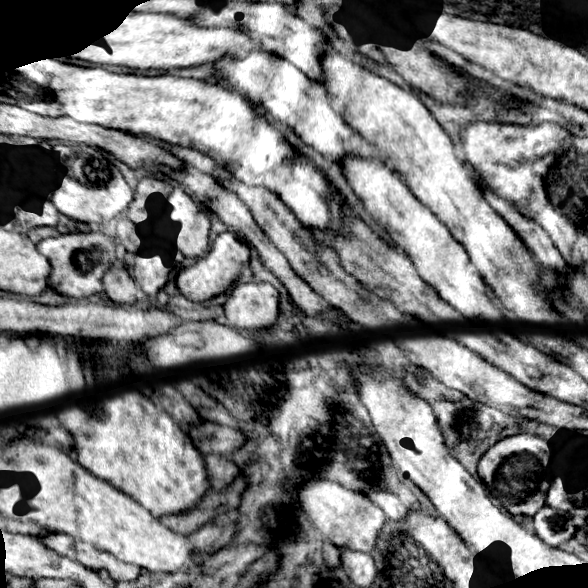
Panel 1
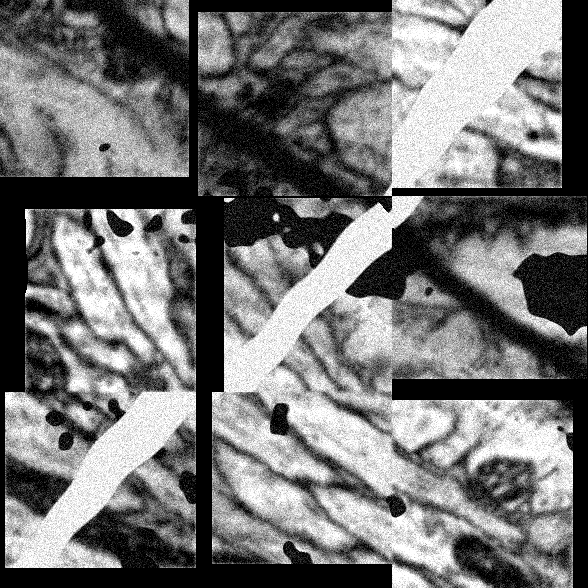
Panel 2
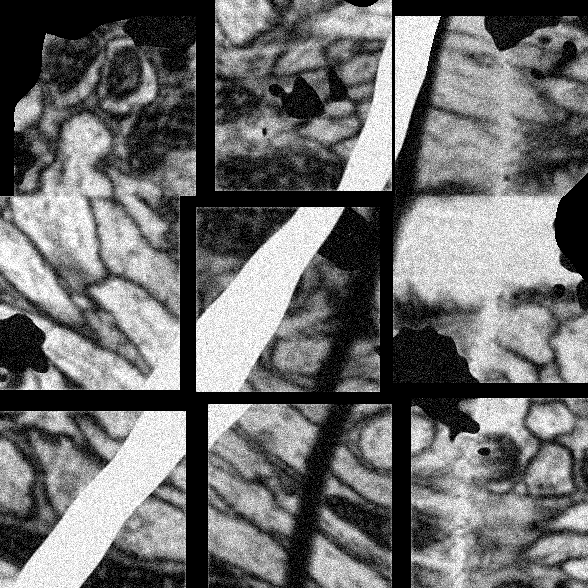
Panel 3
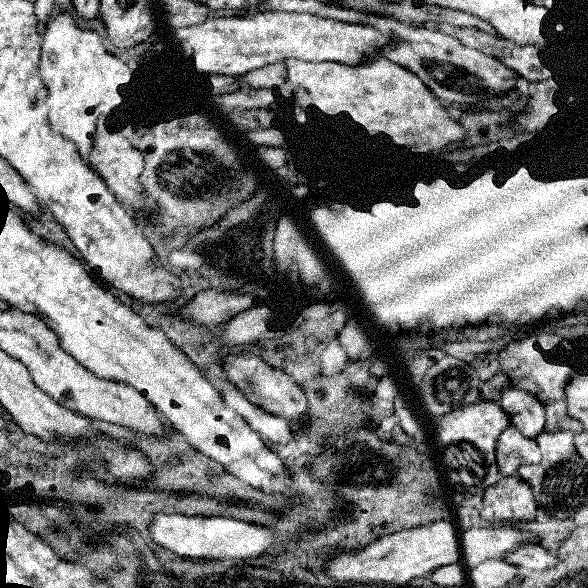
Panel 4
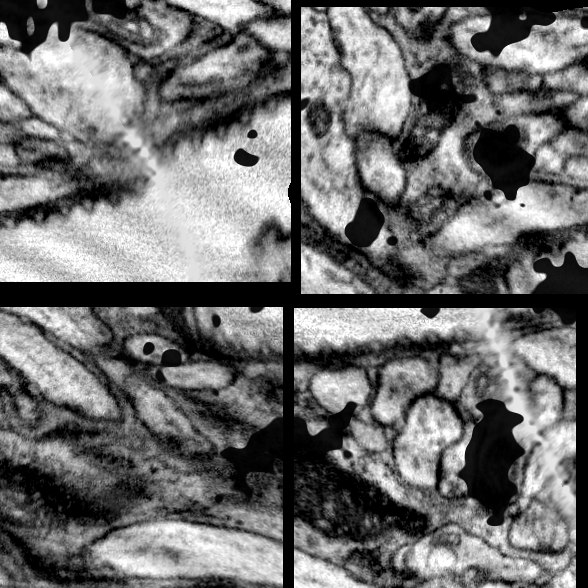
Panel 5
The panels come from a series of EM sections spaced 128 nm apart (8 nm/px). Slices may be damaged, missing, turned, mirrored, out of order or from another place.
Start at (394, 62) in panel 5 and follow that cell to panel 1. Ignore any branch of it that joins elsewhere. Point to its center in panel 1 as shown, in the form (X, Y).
(443, 263)

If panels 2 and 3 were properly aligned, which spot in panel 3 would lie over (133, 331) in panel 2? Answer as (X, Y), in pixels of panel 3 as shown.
(92, 335)

